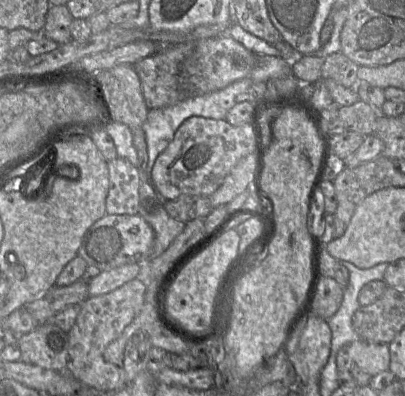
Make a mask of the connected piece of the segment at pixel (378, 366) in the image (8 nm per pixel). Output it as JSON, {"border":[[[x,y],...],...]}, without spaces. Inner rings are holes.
{"border":[[[358,339],[350,343],[349,354],[354,363],[371,376],[389,370],[388,344],[376,344]]]}

